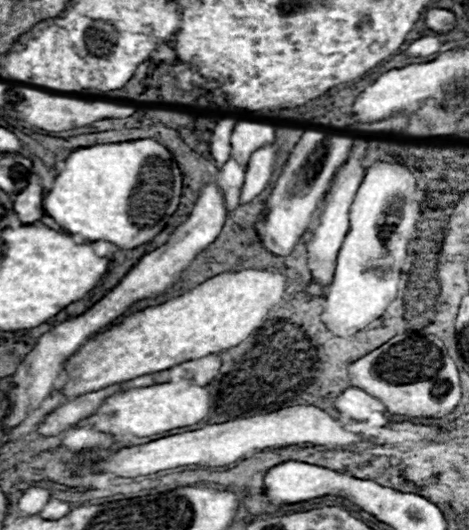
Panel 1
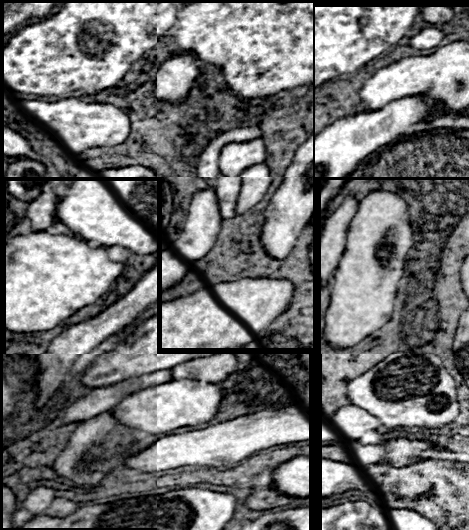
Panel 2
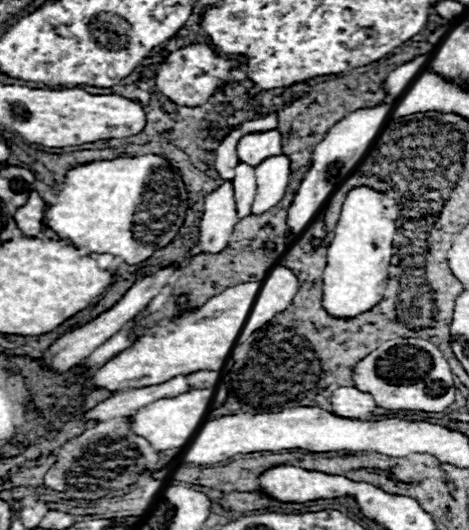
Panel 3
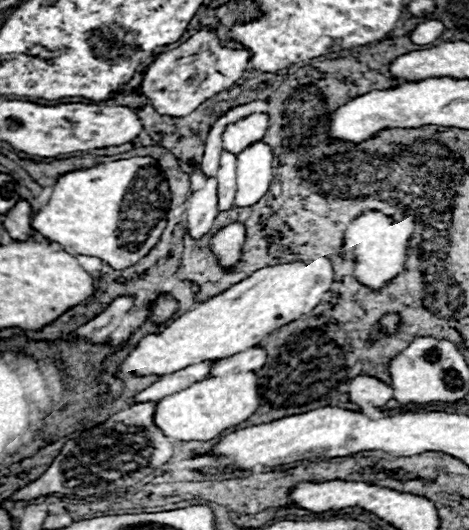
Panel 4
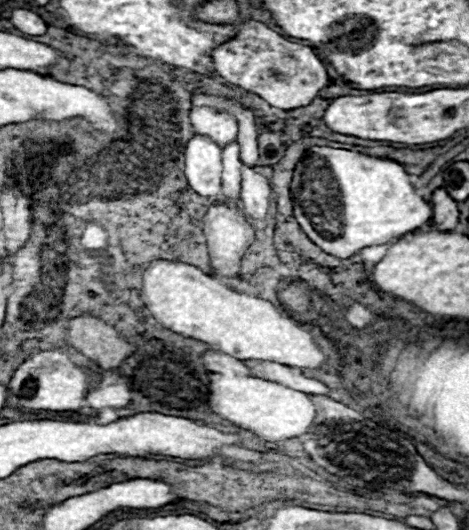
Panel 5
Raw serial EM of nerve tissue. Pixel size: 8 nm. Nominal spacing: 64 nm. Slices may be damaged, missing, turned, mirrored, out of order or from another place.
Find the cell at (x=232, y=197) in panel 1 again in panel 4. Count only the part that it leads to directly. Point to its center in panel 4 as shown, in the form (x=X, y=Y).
(x=227, y=186)

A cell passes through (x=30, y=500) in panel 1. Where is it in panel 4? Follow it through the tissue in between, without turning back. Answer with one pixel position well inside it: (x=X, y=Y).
(x=34, y=518)

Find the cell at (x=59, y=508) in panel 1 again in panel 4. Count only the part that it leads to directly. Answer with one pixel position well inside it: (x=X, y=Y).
(x=58, y=521)

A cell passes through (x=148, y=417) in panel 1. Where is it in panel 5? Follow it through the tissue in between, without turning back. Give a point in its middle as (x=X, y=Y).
(x=276, y=414)

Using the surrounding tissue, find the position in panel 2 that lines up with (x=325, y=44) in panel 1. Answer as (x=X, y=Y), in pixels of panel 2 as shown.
(x=325, y=36)

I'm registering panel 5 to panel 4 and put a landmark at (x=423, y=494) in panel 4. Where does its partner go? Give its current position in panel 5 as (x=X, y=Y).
(x=55, y=500)

